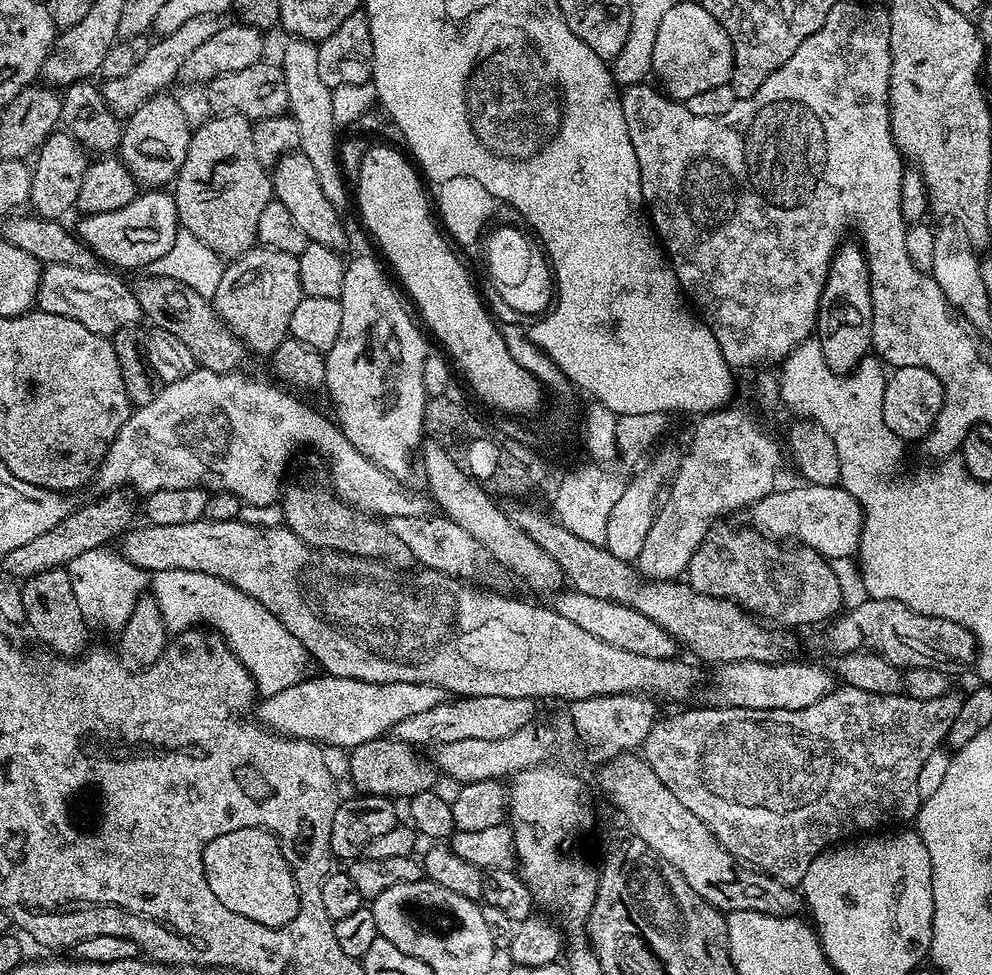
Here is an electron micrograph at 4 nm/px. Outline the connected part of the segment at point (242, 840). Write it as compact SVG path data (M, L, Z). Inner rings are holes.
M240 827L212 839L203 850L203 870L215 898L232 913L271 928L289 924L297 916L300 896L297 894L296 880L281 852L280 844L264 828Z

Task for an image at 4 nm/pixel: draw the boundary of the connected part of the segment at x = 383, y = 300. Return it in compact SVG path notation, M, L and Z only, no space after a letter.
M356 256L347 261L339 298L342 306L342 330L338 330L338 342L334 342L334 346L324 357L326 378L323 391L328 392L332 399L340 433L364 457L370 458L380 469L386 470L386 474L390 474L395 480L408 482L415 472L417 475L418 457L425 439L423 416L429 395L426 386L422 386L422 362L426 362L430 348L424 341L425 333L421 325L408 317L408 312L400 301L401 293L390 279L385 265L377 260L372 256Z

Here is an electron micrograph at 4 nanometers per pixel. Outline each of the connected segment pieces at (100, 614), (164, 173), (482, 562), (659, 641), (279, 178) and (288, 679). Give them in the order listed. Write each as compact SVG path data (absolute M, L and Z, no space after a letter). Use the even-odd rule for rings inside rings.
M109 547L95 548L86 550L86 554L78 554L78 558L71 560L66 565L70 586L74 588L74 598L78 598L78 610L82 610L85 621L89 625L101 624L104 628L109 628L113 634L119 633L124 623L129 618L138 599L141 598L144 584L140 581L142 577L141 569L135 568L129 560L125 560L123 555L116 553Z
M161 94L150 97L134 114L123 121L120 129L120 146L118 158L130 170L137 185L148 190L160 190L171 185L176 175L182 170L182 162L186 162L184 132L188 127L186 114L182 114L182 106L175 95Z
M429 514L414 518L390 516L387 517L386 523L390 530L394 530L394 535L407 546L410 554L414 554L417 565L433 568L465 582L474 579L472 577L496 580L502 575L502 569L493 560L492 555L474 538L470 538L470 534L462 530L462 526L458 526L445 515L438 514L436 517L436 514Z
M561 590L551 597L551 607L555 608L562 618L570 618L570 622L582 626L594 638L602 638L602 642L610 642L610 646L618 646L618 650L626 650L634 654L642 654L646 658L666 660L677 655L677 641L658 622L646 618L646 614L638 614L633 608L619 604L613 600L590 598L590 594L582 594L575 590Z
M297 150L287 152L281 160L271 169L272 195L294 218L294 226L306 234L306 238L314 244L321 244L327 248L343 249L344 228L340 225L341 213L330 202L326 202L326 194L322 194L322 186L318 182L318 174L306 158Z
M162 570L151 573L150 580L152 580L150 592L160 608L165 628L177 633L186 632L197 626L207 626L219 632L228 643L228 647L236 653L242 666L252 676L256 691L261 697L278 694L278 690L286 690L286 686L294 686L305 675L303 668L310 664L310 657L302 642L298 642L298 638L294 638L294 634L290 634L290 630L286 630L286 626L282 626L282 622L278 622L278 618L274 618L274 614L270 614L266 606L262 606L252 596L247 596L245 592L228 584L222 578L190 570Z

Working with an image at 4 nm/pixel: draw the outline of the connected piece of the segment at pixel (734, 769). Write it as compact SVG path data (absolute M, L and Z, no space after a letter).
M836 686L826 698L814 702L814 706L806 706L806 710L754 710L753 708L694 708L690 712L680 712L677 716L657 719L642 745L644 761L652 767L654 774L662 778L662 782L686 806L686 810L694 810L706 826L714 834L714 838L737 860L755 866L768 876L778 878L783 884L800 886L804 883L806 870L810 870L810 862L825 848L843 841L845 838L855 837L865 830L876 830L881 826L888 826L891 820L915 821L916 813L920 811L922 799L918 790L918 774L929 758L930 752L941 747L948 739L950 726L958 718L964 705L958 695L949 694L933 700L916 700L913 696L901 694L898 696L883 696L870 694L866 690Z

